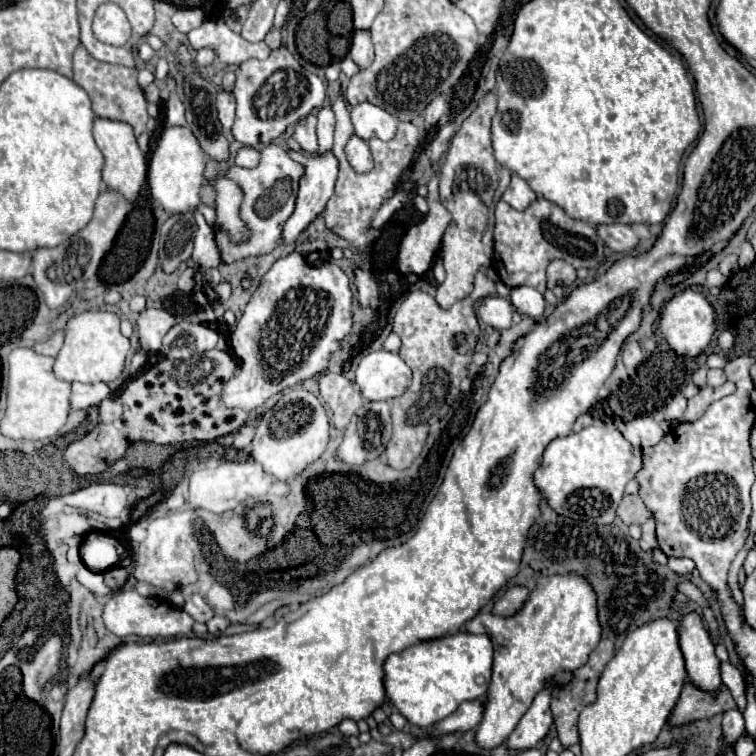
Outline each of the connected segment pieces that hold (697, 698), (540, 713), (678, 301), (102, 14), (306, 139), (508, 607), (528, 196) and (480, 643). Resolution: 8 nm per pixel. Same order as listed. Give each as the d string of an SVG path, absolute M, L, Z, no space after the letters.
M686 683L682 689L682 695L674 707L672 723L682 725L682 723L688 723L694 719L706 719L706 717L724 713L734 707L736 707L736 703L726 685L722 685L716 693L708 693L708 691L698 689L694 683Z
M544 687L528 707L528 711L518 721L514 733L508 737L508 749L512 751L524 751L532 749L542 741L552 725L552 713L550 713L550 687Z
M686 289L666 301L660 315L660 333L668 341L670 349L682 357L698 357L712 341L718 327L718 317L710 301L696 289Z
M100 5L94 17L94 31L110 31L108 43L126 43L130 39L130 23L118 5Z
M312 113L312 115L304 117L304 119L300 119L298 125L294 127L294 135L292 137L300 143L302 151L306 151L310 155L316 153L316 149L318 149L318 141L316 141L316 115Z
M512 587L506 591L506 595L494 605L496 615L512 615L516 613L524 601L528 599L528 589L526 587Z
M516 173L512 175L512 181L510 181L510 187L506 189L506 193L502 195L502 199L518 209L518 211L524 211L534 199L536 199L536 193L528 187L528 183L522 179L522 177L516 177Z
M460 631L450 637L416 643L394 653L384 663L384 685L388 699L412 723L422 729L442 721L464 701L486 695L492 675L492 641L488 635Z

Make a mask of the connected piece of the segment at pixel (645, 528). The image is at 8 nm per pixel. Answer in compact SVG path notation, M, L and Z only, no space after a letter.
M648 519L644 525L642 525L642 539L640 539L640 545L644 551L650 551L656 547L656 533L654 533L654 519Z

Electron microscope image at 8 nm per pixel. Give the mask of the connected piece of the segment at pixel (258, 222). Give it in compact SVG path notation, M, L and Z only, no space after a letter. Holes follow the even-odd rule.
M270 143L268 147L264 147L262 149L262 161L260 161L260 165L258 167L254 167L254 169L246 169L246 167L238 167L238 165L230 165L230 167L224 167L220 173L218 173L218 177L228 177L228 179L232 179L240 189L242 189L242 193L244 193L244 201L242 201L242 205L240 205L240 217L242 217L242 221L244 221L244 227L248 229L248 239L246 241L230 241L230 237L228 237L228 233L224 231L224 229L216 229L214 231L214 235L216 235L216 245L218 245L218 251L220 251L220 257L222 257L222 263L234 263L234 261L242 261L242 259L248 259L248 257L258 257L258 255L266 255L266 253L270 253L270 251L274 251L274 247L278 245L278 241L280 241L280 229L282 229L282 225L284 225L284 221L292 215L292 209L294 209L294 201L296 201L296 193L298 193L298 181L300 181L300 177L304 175L304 165L302 163L296 163L296 161L292 161L290 157L288 157L288 153L282 149L282 147L278 147L278 145L274 145L274 143ZM282 181L290 181L290 189L286 189L286 187L280 187L280 183Z

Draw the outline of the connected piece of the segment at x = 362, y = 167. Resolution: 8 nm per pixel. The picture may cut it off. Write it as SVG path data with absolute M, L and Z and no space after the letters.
M356 135L350 137L350 141L344 147L344 153L346 153L348 163L352 165L352 169L356 173L368 173L372 169L372 165L374 165L368 143L360 141L360 137L356 137Z

